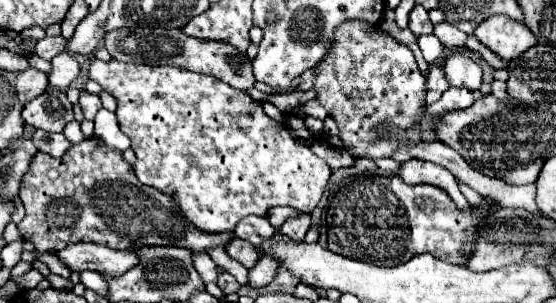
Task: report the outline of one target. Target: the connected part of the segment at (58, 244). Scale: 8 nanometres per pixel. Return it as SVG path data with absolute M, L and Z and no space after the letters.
M100 138L82 140L62 158L52 158L44 152L38 152L22 178L20 198L26 208L24 220L18 224L20 236L26 242L32 242L38 252L60 252L60 248L78 242L96 242L120 250L130 246L182 246L194 252L206 252L212 246L226 246L234 238L234 234L206 234L198 230L182 216L178 204L170 196L140 184L132 166L124 162L122 152L106 146Z

